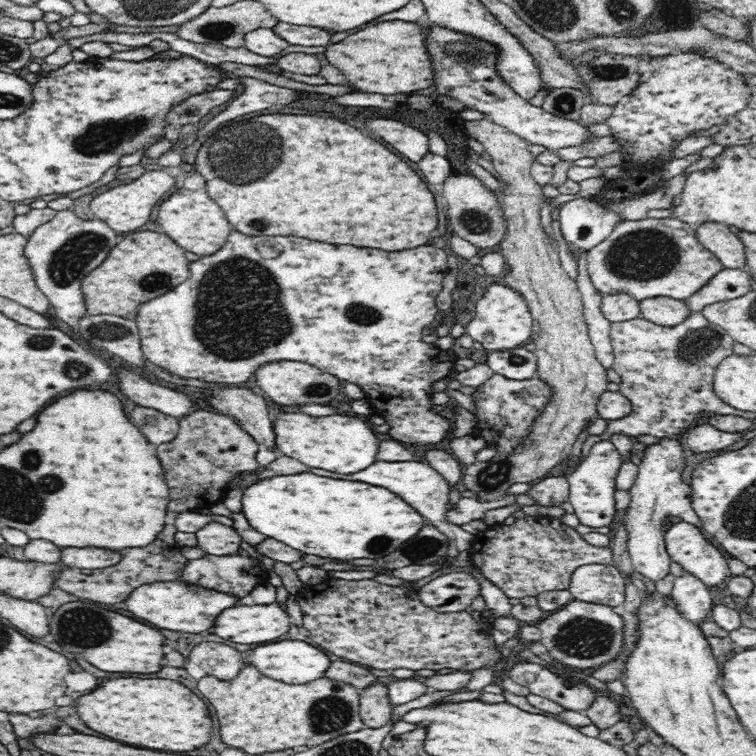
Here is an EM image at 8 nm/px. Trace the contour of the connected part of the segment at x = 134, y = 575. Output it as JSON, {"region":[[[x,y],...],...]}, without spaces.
{"region":[[[171,520],[167,521],[162,532],[148,546],[138,548],[126,548],[121,552],[121,561],[117,565],[103,569],[96,569],[92,574],[83,574],[78,569],[62,567],[56,572],[55,587],[77,596],[80,600],[92,601],[110,607],[116,602],[122,602],[137,590],[138,587],[154,584],[154,582],[178,581],[180,570],[186,564],[186,558],[182,556],[182,547],[174,539],[176,527]]]}

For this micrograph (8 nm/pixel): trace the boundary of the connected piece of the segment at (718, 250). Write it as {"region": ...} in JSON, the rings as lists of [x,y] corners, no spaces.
{"region":[[[702,222],[694,226],[694,233],[696,233],[697,242],[704,246],[706,250],[712,252],[716,258],[722,263],[724,269],[742,269],[746,265],[745,247],[741,242],[739,236],[736,236],[730,231],[730,226],[718,222]]]}

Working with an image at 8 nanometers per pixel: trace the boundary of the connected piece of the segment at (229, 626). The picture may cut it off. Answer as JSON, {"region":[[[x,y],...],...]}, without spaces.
{"region":[[[278,603],[270,606],[231,607],[220,613],[208,632],[227,640],[228,644],[264,645],[286,634],[290,628],[288,613]]]}

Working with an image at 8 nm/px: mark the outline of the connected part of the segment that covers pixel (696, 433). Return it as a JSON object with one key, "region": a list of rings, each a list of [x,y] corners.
{"region":[[[710,423],[698,425],[693,429],[683,433],[682,441],[690,452],[710,452],[714,450],[722,450],[732,444],[736,444],[743,433],[729,433],[718,430]]]}

